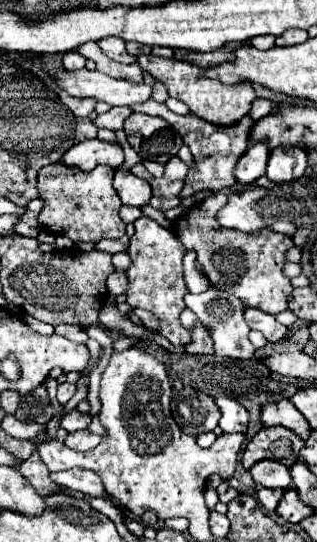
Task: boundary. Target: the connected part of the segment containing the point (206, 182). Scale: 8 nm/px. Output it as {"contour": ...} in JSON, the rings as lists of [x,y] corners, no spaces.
{"contour":[[[148,99],[146,103],[134,103],[132,111],[138,113],[148,113],[148,115],[156,115],[166,119],[184,139],[184,143],[190,147],[192,155],[194,155],[194,165],[188,169],[188,175],[184,179],[184,187],[180,191],[180,199],[190,197],[198,191],[210,189],[210,191],[222,191],[228,189],[232,185],[236,185],[236,175],[234,175],[234,167],[238,163],[238,159],[246,153],[248,149],[248,139],[250,139],[250,129],[252,129],[252,119],[246,115],[244,119],[240,119],[236,125],[232,127],[214,127],[212,123],[196,117],[196,115],[176,115],[172,113],[164,103],[158,103],[154,99]]]}

